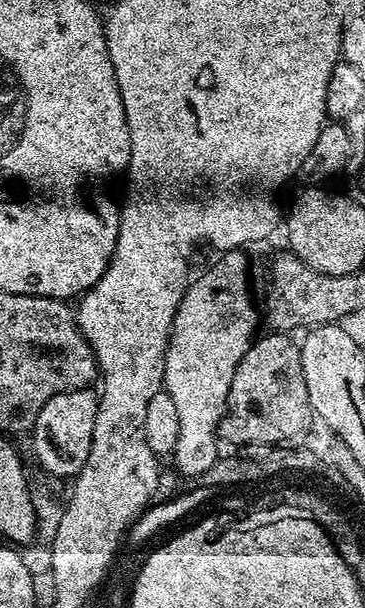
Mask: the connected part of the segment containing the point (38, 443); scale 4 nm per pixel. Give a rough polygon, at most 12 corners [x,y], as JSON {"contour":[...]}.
{"contour":[[56,393],[32,428],[34,455],[60,478],[84,469],[99,396]]}

